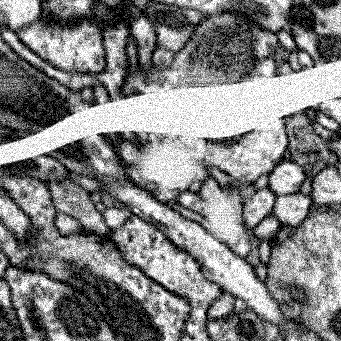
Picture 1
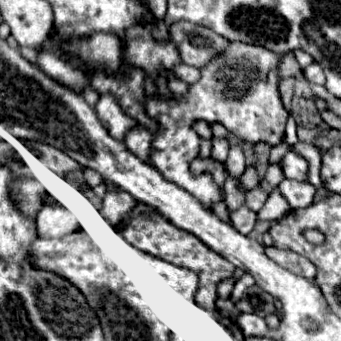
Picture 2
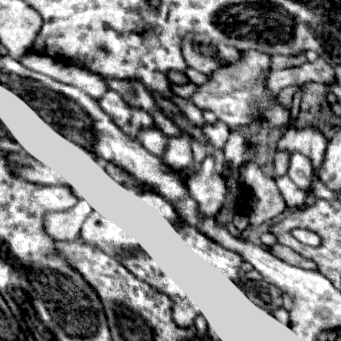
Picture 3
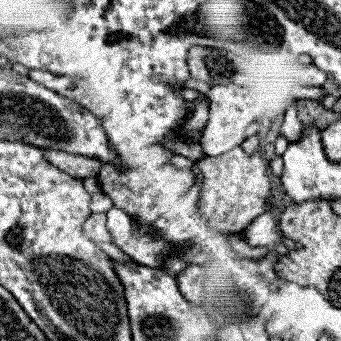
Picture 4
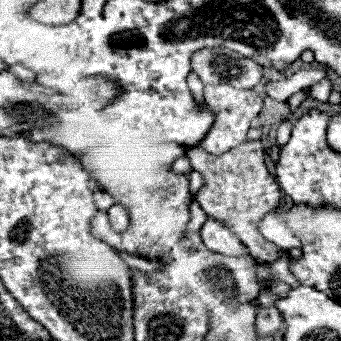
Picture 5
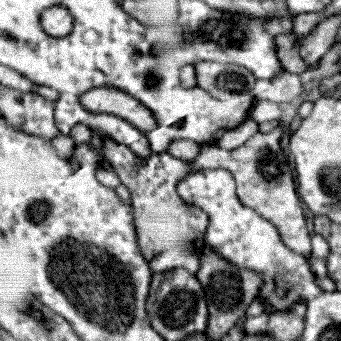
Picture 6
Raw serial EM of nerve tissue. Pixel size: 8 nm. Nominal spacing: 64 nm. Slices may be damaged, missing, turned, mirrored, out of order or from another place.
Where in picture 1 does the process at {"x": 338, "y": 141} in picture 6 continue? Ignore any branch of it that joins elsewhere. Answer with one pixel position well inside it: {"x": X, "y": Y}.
{"x": 286, "y": 179}

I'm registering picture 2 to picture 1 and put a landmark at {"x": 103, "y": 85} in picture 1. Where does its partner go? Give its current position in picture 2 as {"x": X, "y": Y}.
{"x": 113, "y": 93}

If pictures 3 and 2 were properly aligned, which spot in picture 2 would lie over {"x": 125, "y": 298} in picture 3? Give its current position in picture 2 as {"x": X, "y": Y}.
{"x": 123, "y": 298}

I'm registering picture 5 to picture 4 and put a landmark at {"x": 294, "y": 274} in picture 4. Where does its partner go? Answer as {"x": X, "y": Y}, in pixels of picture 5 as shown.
{"x": 294, "y": 273}

